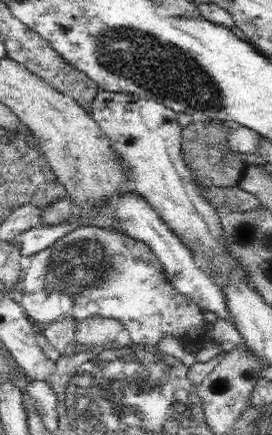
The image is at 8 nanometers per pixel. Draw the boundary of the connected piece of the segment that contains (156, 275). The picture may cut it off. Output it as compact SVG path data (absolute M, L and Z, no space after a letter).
M81 225L79 228L73 230L69 234L62 236L59 240L56 240L53 245L40 250L35 254L33 260L30 263L28 269L23 271L22 276L22 292L20 305L23 307L25 314L30 318L32 322L43 323L45 325L51 324L59 320L59 318L65 318L71 316L77 320L83 320L93 316L105 317L110 319L120 320L124 324L124 328L129 331L131 342L137 345L150 345L152 348L157 348L157 341L165 336L174 336L179 339L185 347L191 345L193 337L191 337L191 331L195 328L201 328L206 321L210 320L208 315L209 311L206 308L195 304L191 298L185 295L179 294L179 291L166 279L166 273L164 272L161 261L155 256L155 253L151 250L151 247L142 240L131 238L128 233L123 231L113 231L113 229L107 229L106 227L96 227L93 225Z

